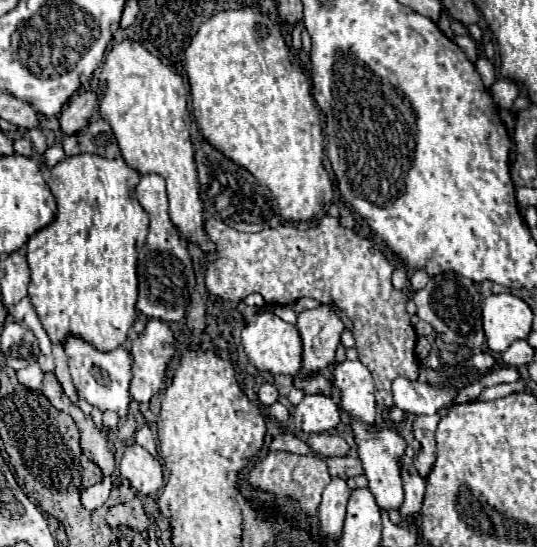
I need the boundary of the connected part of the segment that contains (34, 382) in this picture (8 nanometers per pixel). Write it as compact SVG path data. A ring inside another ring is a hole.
M33 362L33 364L29 364L27 368L19 370L19 372L17 372L17 378L19 378L19 382L21 382L23 386L27 386L29 390L39 390L39 388L41 388L41 382L43 382L43 370L39 368L37 362Z

